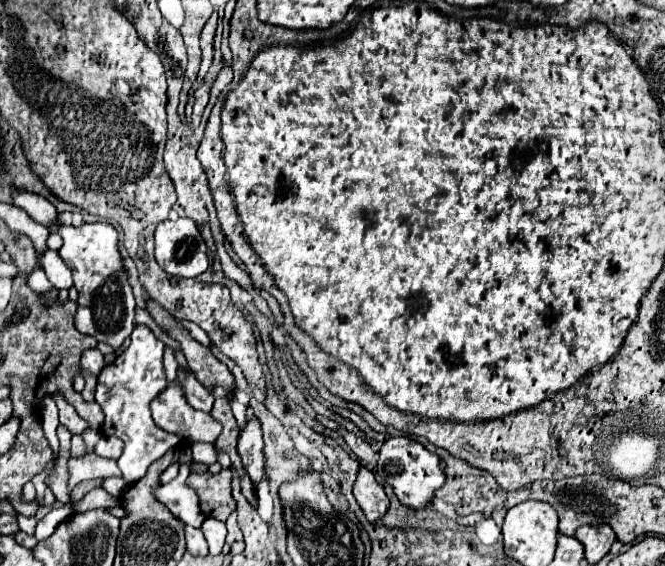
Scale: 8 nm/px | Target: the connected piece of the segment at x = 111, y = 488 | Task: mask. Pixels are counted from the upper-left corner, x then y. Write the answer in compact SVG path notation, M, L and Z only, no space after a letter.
M109 477L109 479L103 479L103 483L101 483L101 487L109 493L109 495L113 495L113 497L123 497L123 493L129 489L129 485L131 483L127 483L123 477Z

